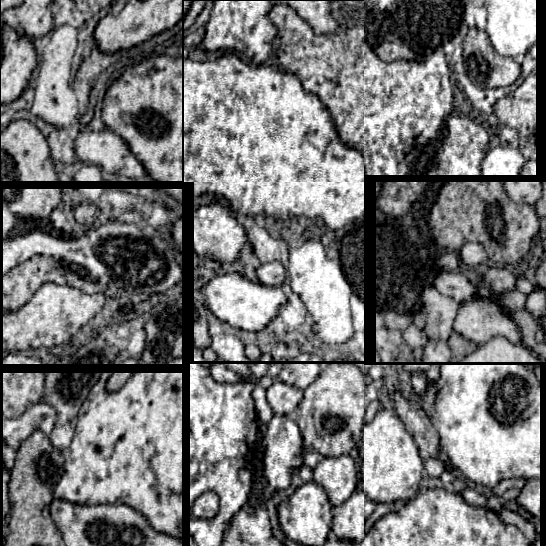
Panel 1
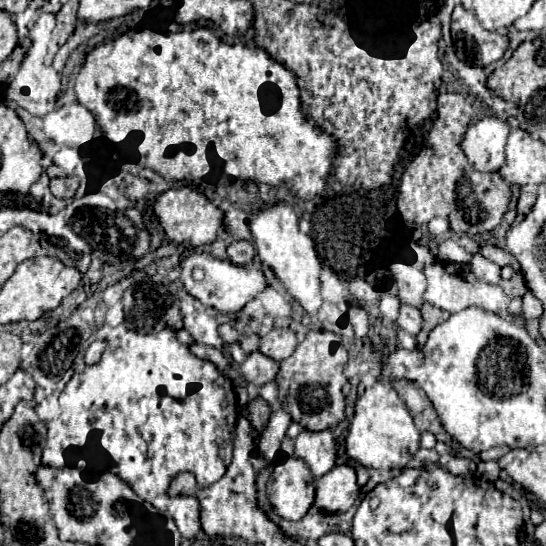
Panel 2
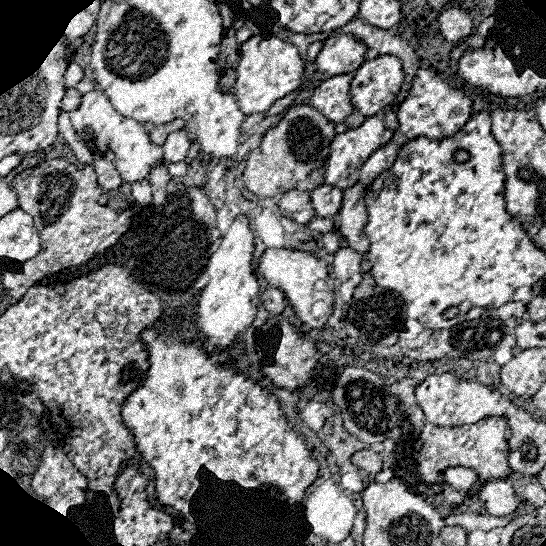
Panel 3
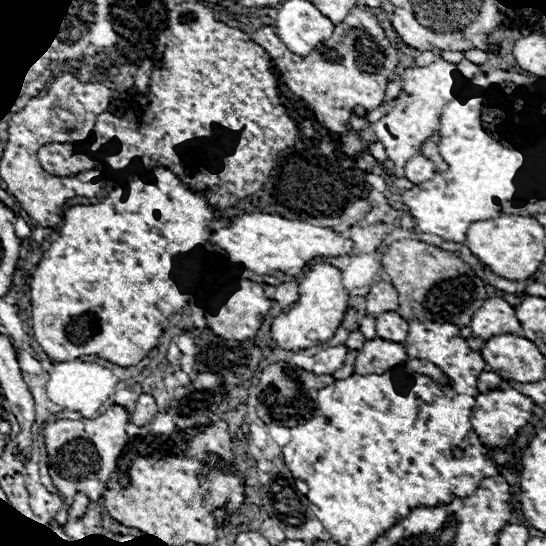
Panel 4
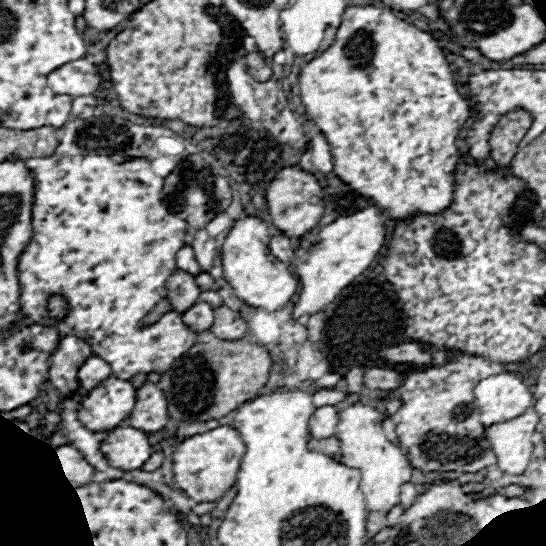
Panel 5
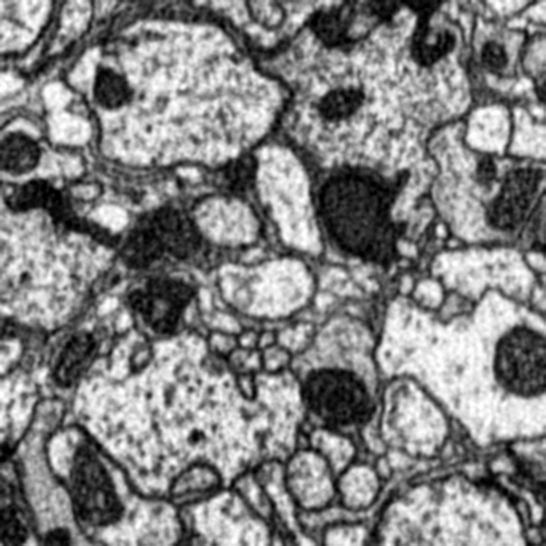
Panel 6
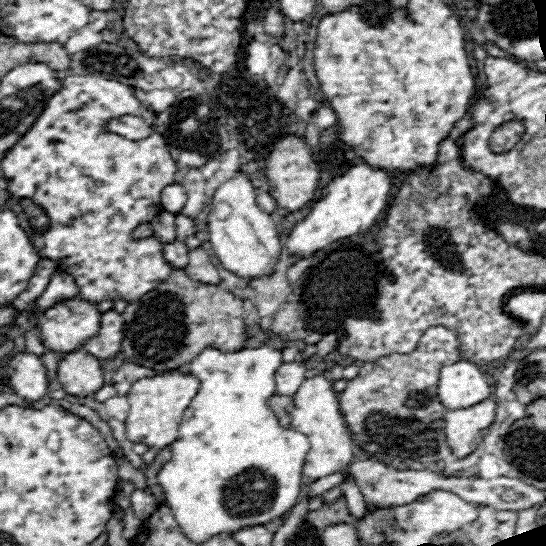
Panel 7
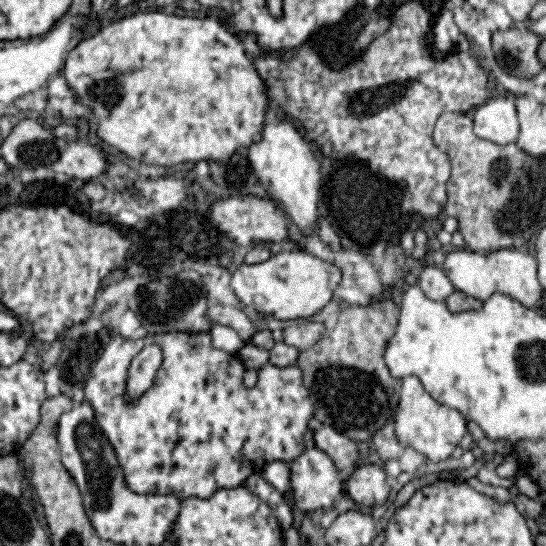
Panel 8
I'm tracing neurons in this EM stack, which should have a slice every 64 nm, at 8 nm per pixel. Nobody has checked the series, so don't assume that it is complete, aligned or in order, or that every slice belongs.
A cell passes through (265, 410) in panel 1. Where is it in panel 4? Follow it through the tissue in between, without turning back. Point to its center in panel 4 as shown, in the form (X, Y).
(327, 361)

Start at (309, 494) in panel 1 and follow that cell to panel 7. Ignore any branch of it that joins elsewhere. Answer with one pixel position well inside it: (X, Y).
(65, 328)

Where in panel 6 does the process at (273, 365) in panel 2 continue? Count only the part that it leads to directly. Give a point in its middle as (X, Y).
(275, 359)

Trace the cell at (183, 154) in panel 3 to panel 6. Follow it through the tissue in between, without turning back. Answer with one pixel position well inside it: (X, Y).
(429, 293)

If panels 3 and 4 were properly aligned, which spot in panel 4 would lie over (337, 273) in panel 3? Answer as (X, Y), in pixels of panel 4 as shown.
(323, 350)

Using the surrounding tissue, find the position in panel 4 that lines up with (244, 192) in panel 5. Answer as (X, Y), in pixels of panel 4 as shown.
(259, 354)

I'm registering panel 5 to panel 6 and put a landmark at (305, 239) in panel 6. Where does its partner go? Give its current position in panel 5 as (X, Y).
(318, 285)

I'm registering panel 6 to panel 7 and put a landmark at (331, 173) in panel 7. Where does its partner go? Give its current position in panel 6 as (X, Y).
(245, 184)

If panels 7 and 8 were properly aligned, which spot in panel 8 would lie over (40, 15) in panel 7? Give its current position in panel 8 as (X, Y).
(13, 409)

